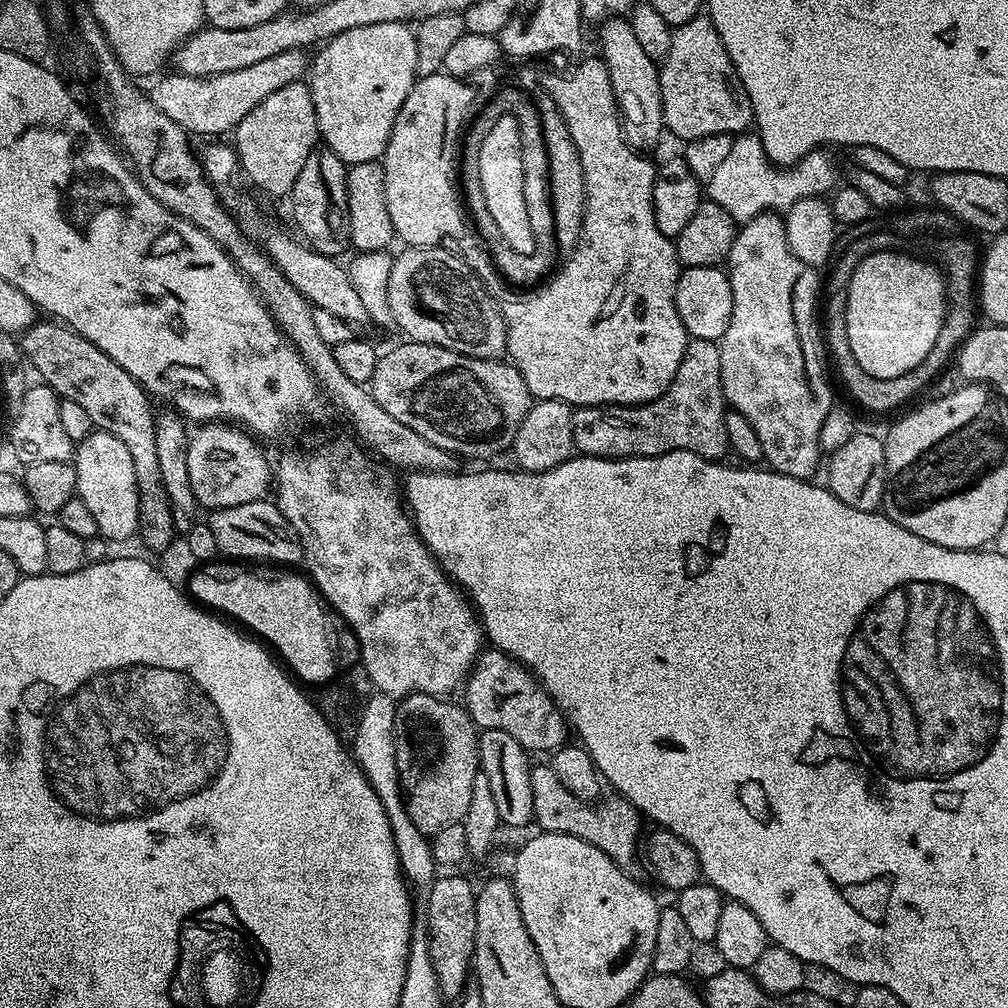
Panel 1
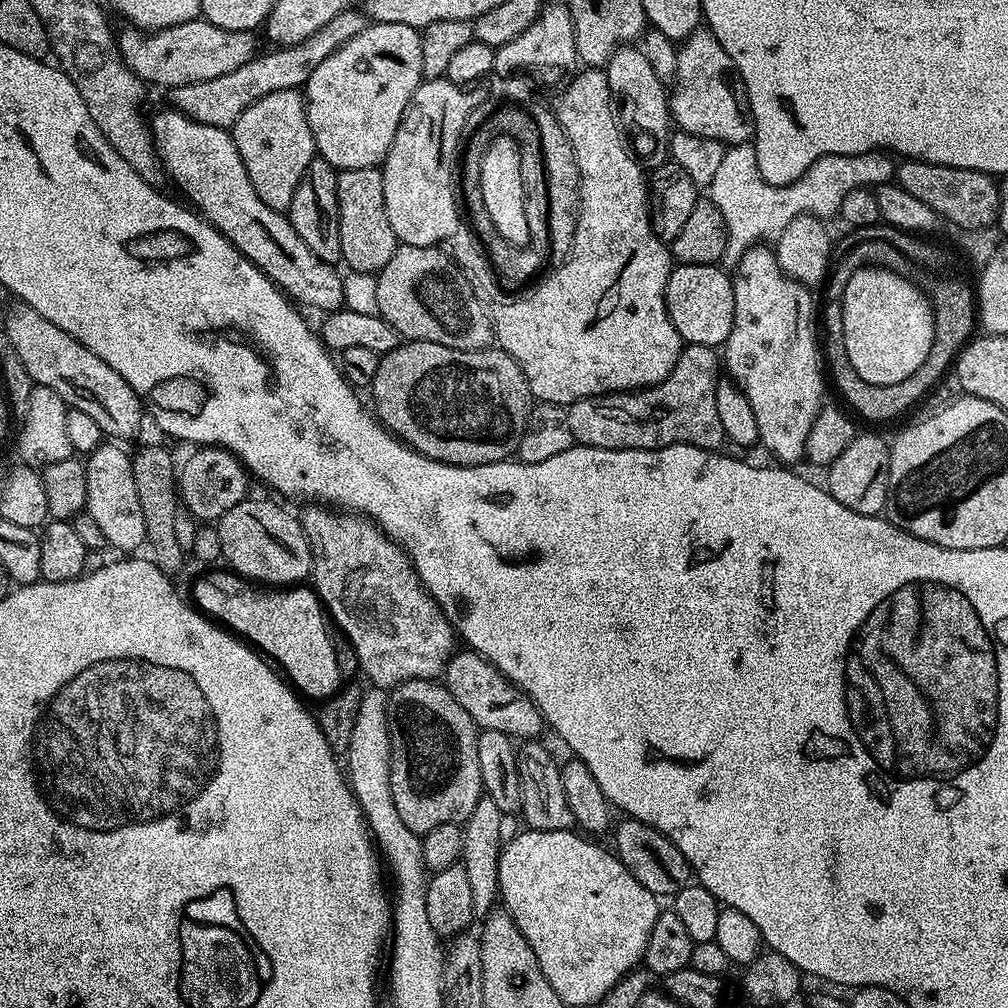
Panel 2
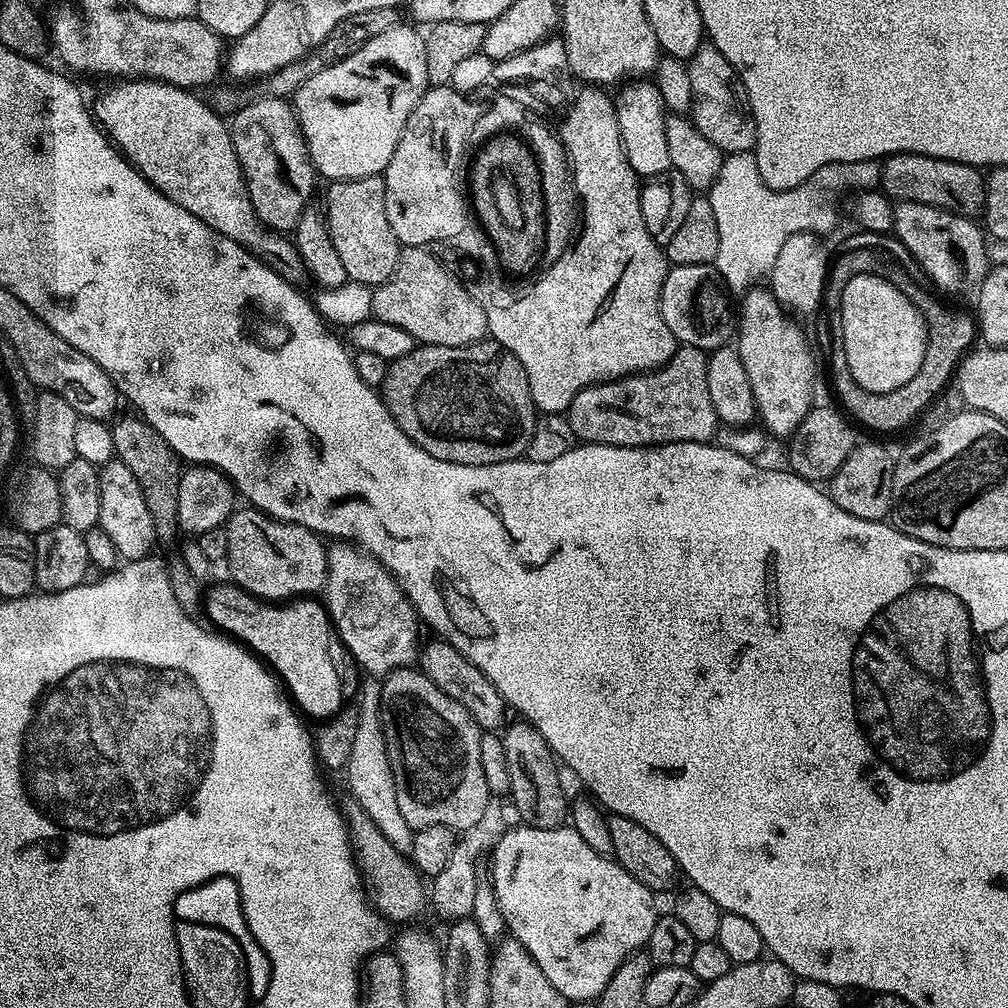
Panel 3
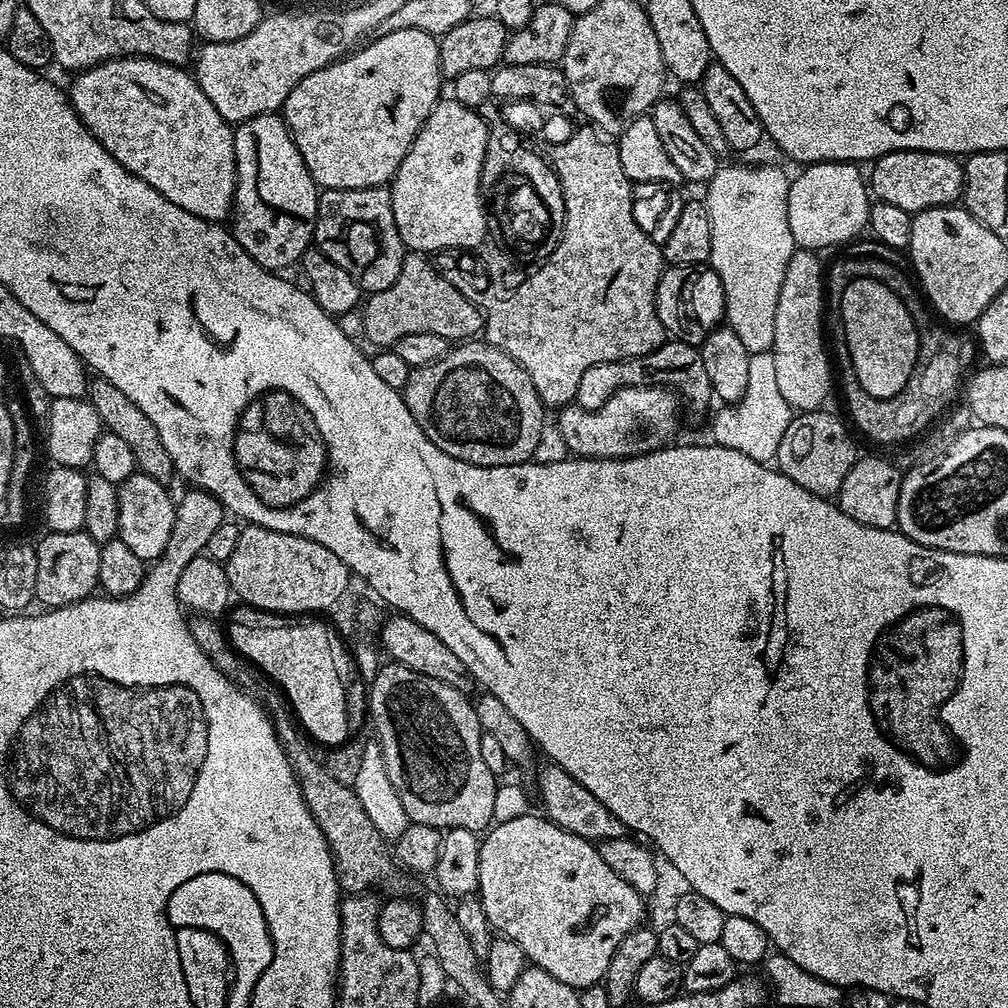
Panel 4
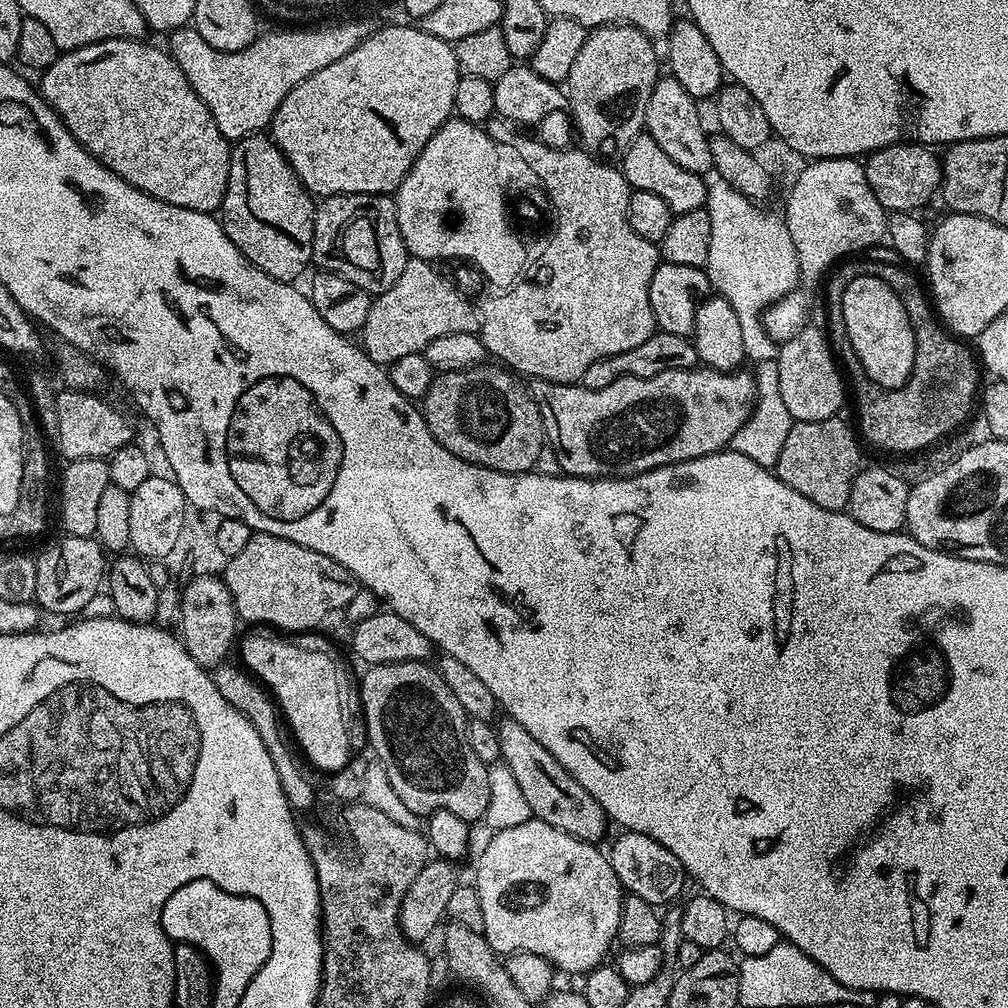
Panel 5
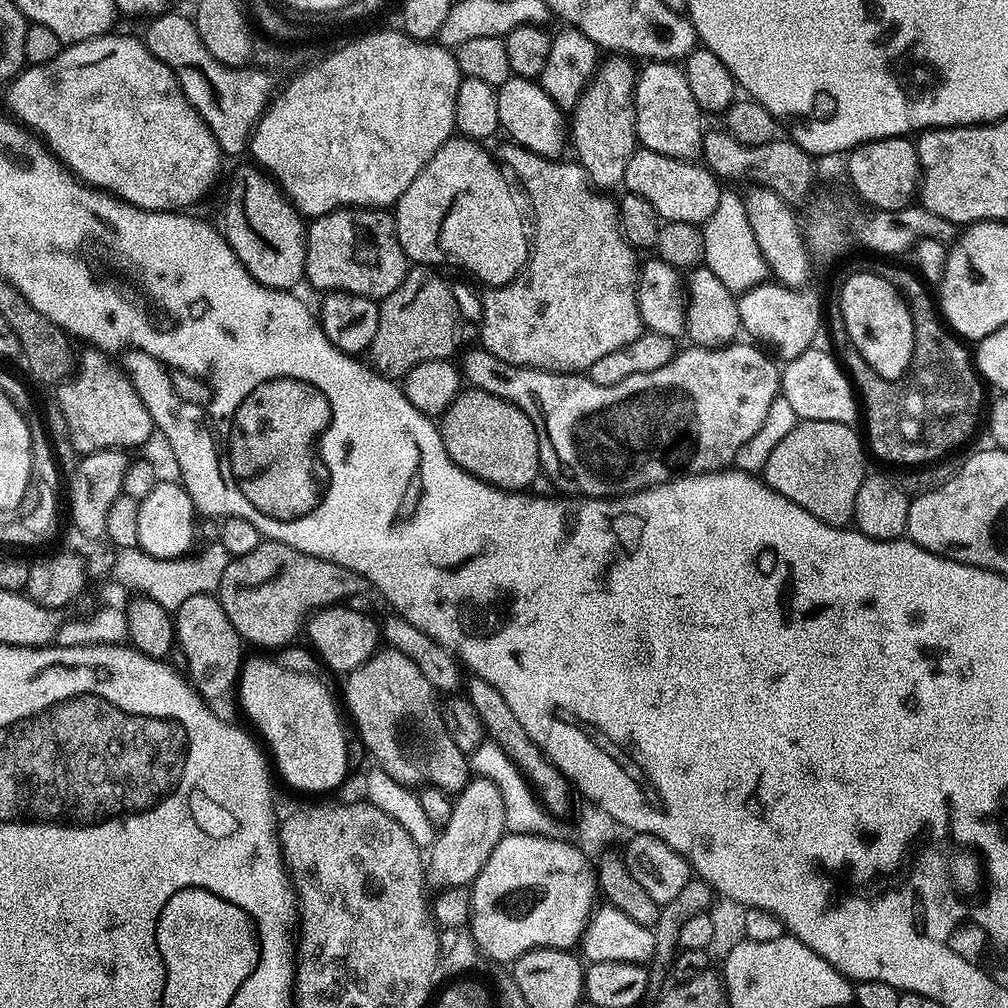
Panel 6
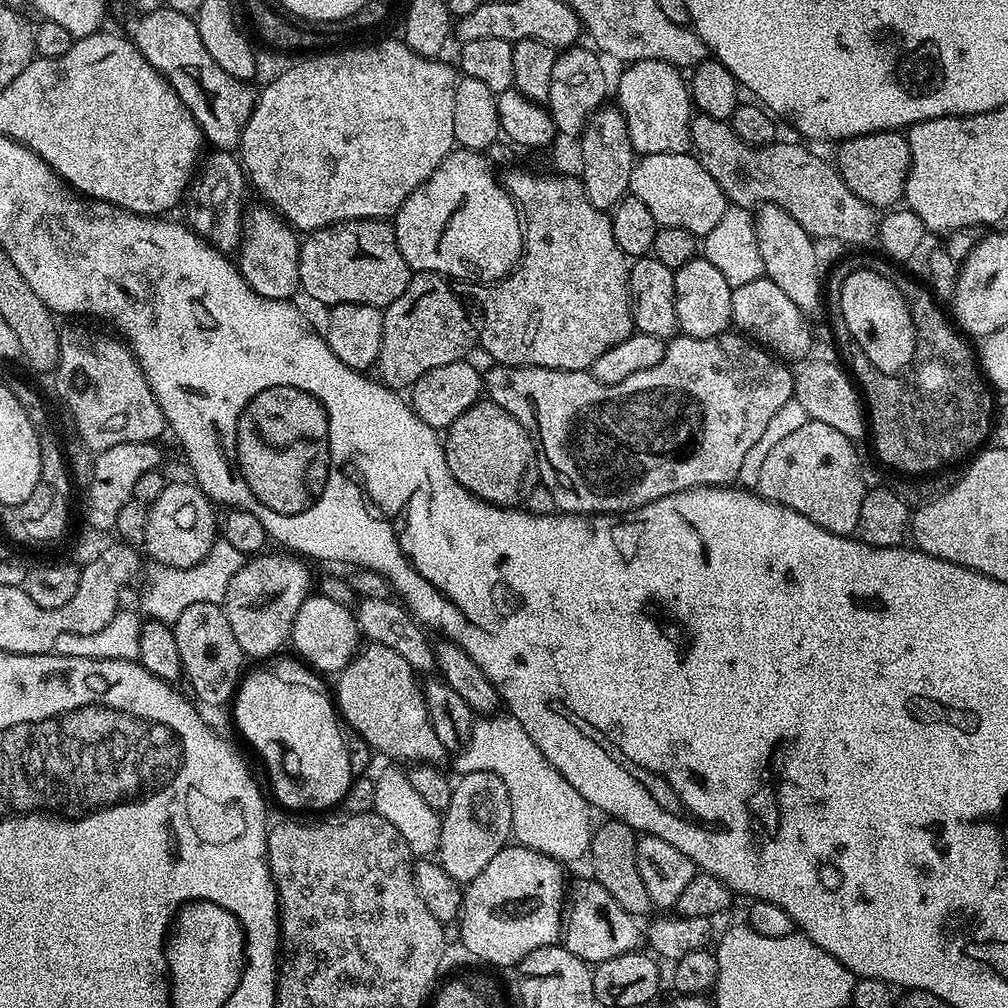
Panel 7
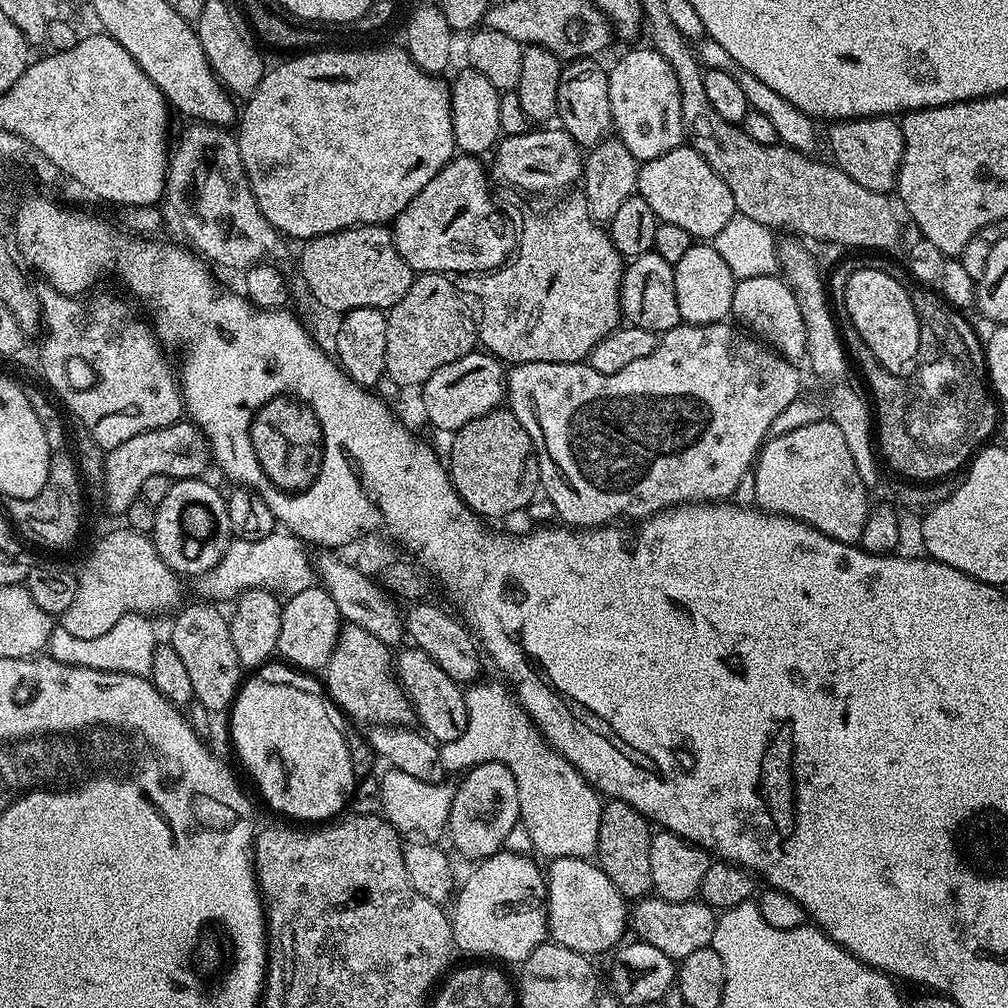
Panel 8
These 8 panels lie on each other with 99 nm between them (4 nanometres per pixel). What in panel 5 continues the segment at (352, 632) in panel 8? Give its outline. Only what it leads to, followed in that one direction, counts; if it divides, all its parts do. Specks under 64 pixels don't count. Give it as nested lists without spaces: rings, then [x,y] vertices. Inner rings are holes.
[[[415,660],[373,664],[365,672],[368,673],[364,680],[359,681],[359,686],[366,714],[368,743],[371,751],[376,751],[375,759],[386,770],[386,778],[390,778],[390,786],[394,786],[398,798],[402,798],[406,810],[421,818],[427,818],[438,810],[450,810],[450,814],[458,814],[458,818],[463,820],[483,821],[490,806],[489,765],[483,764],[478,754],[470,750],[469,717],[462,706],[458,706],[458,698],[450,694],[450,686],[446,686],[439,671],[431,663]]]

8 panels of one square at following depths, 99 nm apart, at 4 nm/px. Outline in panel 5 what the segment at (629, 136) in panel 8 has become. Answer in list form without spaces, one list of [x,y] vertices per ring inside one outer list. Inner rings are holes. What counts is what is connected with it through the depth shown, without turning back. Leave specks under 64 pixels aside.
[[[671,74],[661,75],[656,81],[654,90],[650,90],[650,102],[646,102],[644,126],[647,135],[662,146],[662,151],[674,158],[682,170],[690,170],[701,174],[707,173],[712,168],[710,146],[708,145],[709,133],[704,133],[704,124],[700,121],[698,101],[678,83]]]

